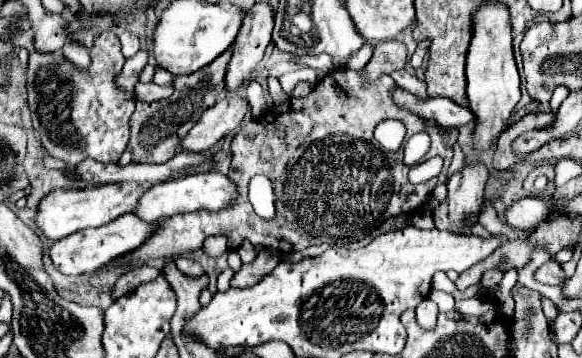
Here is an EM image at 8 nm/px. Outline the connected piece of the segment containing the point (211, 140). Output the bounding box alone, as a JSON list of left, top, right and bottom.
[179,94,247,152]

